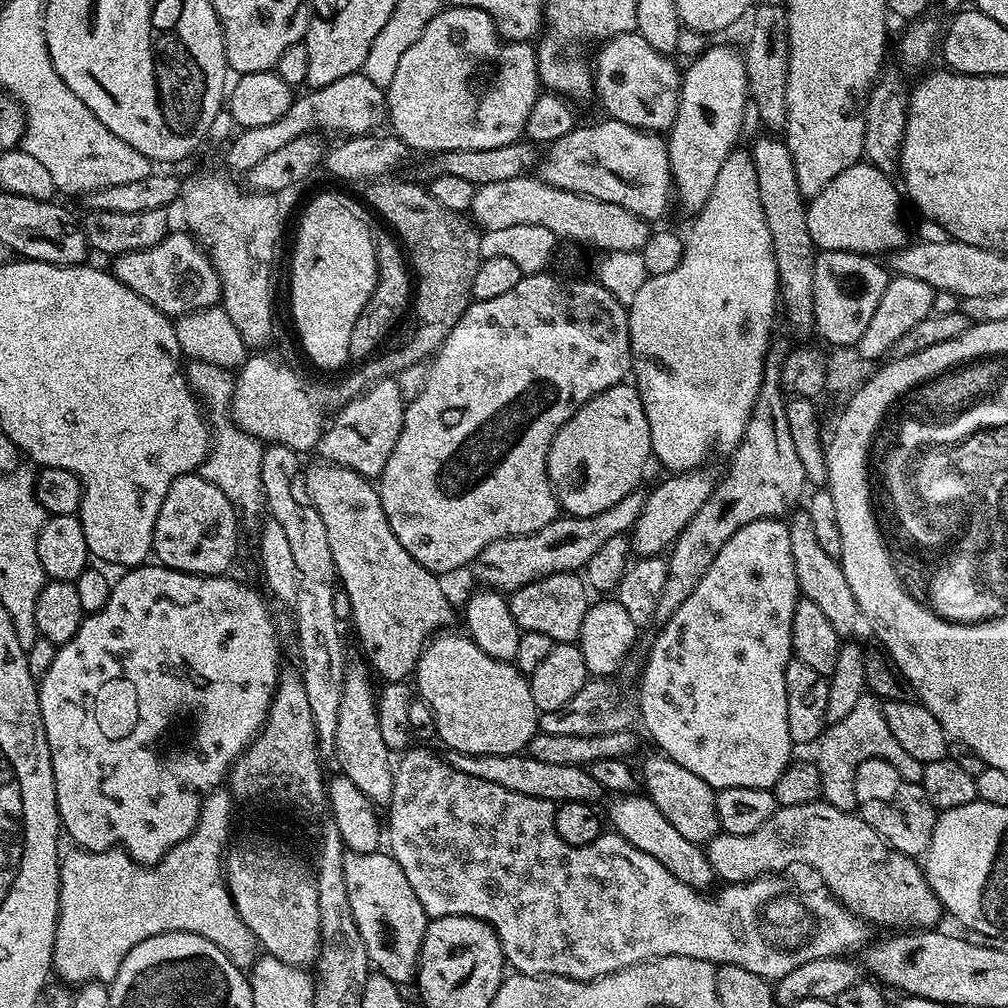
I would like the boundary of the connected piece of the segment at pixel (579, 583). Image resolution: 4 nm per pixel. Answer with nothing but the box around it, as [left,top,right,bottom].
[508,572,589,644]

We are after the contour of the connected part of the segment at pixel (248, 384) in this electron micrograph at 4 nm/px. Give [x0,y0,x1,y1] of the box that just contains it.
[232,354,326,454]

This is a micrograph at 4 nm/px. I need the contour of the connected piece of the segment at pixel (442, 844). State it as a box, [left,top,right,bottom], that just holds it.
[386,746,869,982]

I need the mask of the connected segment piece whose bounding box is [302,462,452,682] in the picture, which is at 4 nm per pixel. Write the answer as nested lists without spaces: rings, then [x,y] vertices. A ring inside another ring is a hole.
[[[315,463],[310,465],[309,468],[307,465],[303,469],[304,492],[312,500],[314,510],[318,510],[318,515],[322,517],[322,523],[326,526],[326,538],[330,542],[330,554],[334,558],[339,587],[350,598],[350,610],[352,611],[350,624],[356,627],[356,636],[360,639],[360,644],[364,647],[364,652],[368,655],[368,660],[372,663],[373,670],[381,676],[381,681],[407,681],[416,671],[416,663],[419,662],[421,654],[424,653],[425,644],[441,630],[447,629],[444,627],[452,620],[452,604],[448,601],[448,596],[444,593],[443,586],[440,585],[441,577],[435,572],[426,570],[414,558],[410,558],[410,554],[406,554],[406,549],[402,547],[402,542],[398,542],[398,538],[394,538],[394,530],[390,530],[390,526],[386,522],[386,510],[382,510],[379,491],[374,487],[373,481],[369,477],[358,474],[341,464]]]

